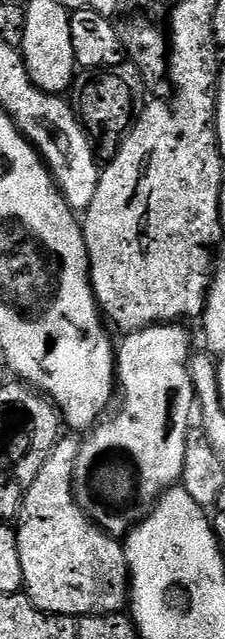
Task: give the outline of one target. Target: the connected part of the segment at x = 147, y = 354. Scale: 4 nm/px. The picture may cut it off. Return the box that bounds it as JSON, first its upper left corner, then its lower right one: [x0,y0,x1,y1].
[74,322,196,537]

